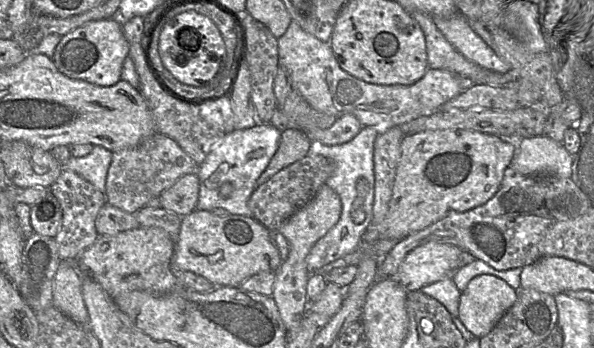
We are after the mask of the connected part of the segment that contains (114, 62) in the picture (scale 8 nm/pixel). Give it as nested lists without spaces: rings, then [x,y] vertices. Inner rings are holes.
[[[110,17],[89,21],[62,36],[52,59],[56,67],[68,77],[100,86],[112,86],[122,79],[121,72],[124,60],[129,55],[129,45],[121,22]]]

